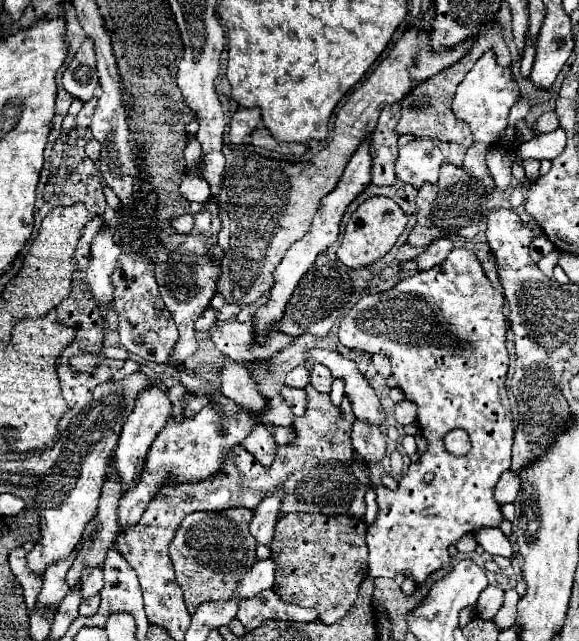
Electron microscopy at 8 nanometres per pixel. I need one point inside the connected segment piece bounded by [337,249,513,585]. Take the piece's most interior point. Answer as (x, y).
(443, 330)

